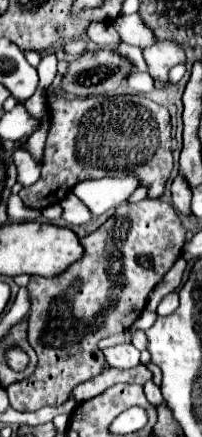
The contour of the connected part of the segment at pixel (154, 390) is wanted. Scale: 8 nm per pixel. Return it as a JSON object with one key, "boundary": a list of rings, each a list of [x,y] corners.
{"boundary":[[[153,381],[145,383],[145,385],[143,385],[143,389],[145,389],[145,397],[147,397],[147,401],[149,401],[153,407],[159,407],[159,405],[163,403],[161,391],[159,391],[159,387],[157,387]]]}

